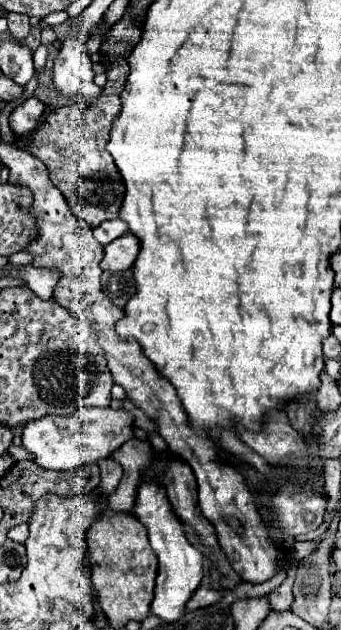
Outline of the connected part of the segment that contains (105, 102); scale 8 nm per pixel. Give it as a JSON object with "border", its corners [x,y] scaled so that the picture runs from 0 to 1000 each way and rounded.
{"border":[[[296,149],[273,159],[238,159],[155,175],[132,187],[132,194],[97,206],[79,225],[67,219],[50,222],[50,232],[62,238],[85,238],[138,263],[150,289],[202,321],[214,340],[267,362],[343,346],[367,314],[367,289],[355,286],[355,276],[343,273],[343,263],[331,260],[331,251],[308,235],[308,229],[320,225],[331,187],[349,175],[349,152]]]}

